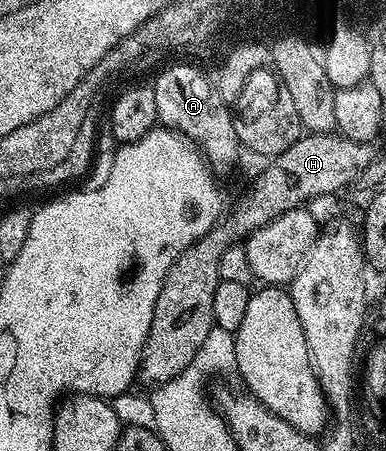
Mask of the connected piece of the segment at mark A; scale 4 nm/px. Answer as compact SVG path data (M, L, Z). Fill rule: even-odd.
M170 63L161 71L163 73L152 81L159 122L193 141L215 174L228 172L237 163L240 154L236 117L228 101L220 97L213 80L205 77L194 63Z

